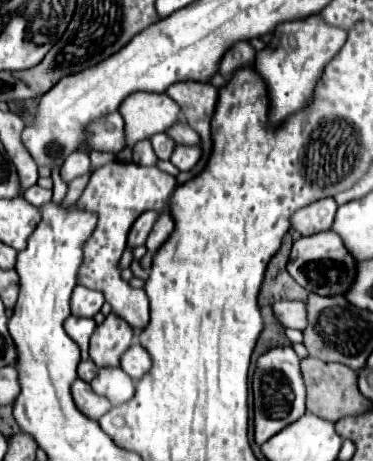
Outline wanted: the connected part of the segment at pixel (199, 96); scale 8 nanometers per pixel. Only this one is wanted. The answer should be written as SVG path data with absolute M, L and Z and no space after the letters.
M177 82L165 90L173 98L189 126L199 134L201 142L207 142L207 156L211 152L211 116L217 104L217 88L209 82Z

